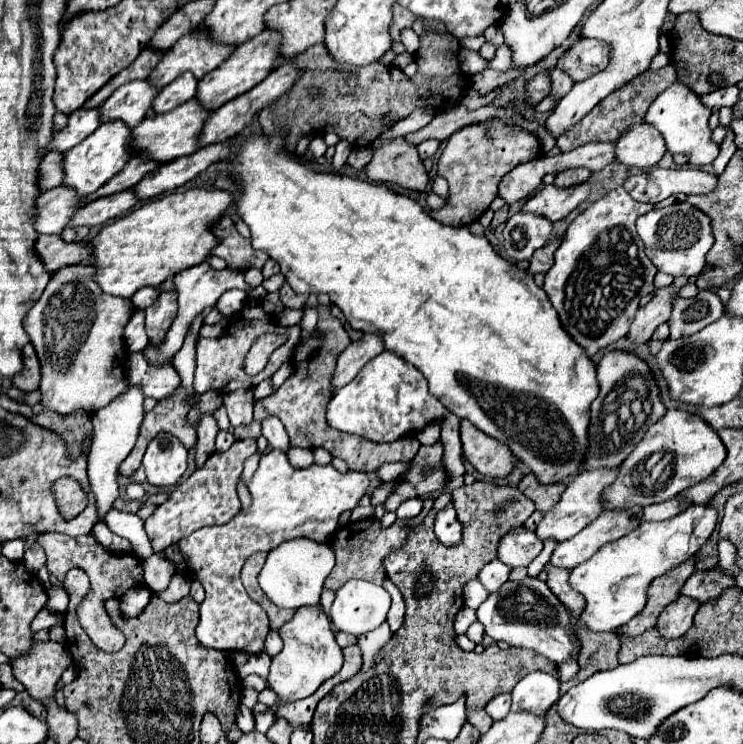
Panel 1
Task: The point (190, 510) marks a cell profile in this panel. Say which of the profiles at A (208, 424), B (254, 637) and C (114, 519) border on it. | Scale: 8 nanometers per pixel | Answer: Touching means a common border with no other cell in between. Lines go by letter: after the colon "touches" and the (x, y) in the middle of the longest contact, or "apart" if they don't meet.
A: touches (206, 459)
B: touches (210, 525)
C: touches (148, 536)

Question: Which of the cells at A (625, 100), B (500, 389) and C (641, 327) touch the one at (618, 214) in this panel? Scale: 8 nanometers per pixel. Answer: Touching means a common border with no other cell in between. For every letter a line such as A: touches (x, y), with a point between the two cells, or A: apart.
A: apart
B: touches (562, 325)
C: touches (632, 321)

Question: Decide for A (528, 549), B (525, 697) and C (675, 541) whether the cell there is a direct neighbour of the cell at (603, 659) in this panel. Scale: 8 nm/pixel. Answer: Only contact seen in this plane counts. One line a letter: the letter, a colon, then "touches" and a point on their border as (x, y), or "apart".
A: apart
B: touches (559, 690)
C: touches (596, 631)

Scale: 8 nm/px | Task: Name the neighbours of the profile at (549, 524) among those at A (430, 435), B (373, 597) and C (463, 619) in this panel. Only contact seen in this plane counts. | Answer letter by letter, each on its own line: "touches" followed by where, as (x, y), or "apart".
A: apart
B: apart
C: apart

